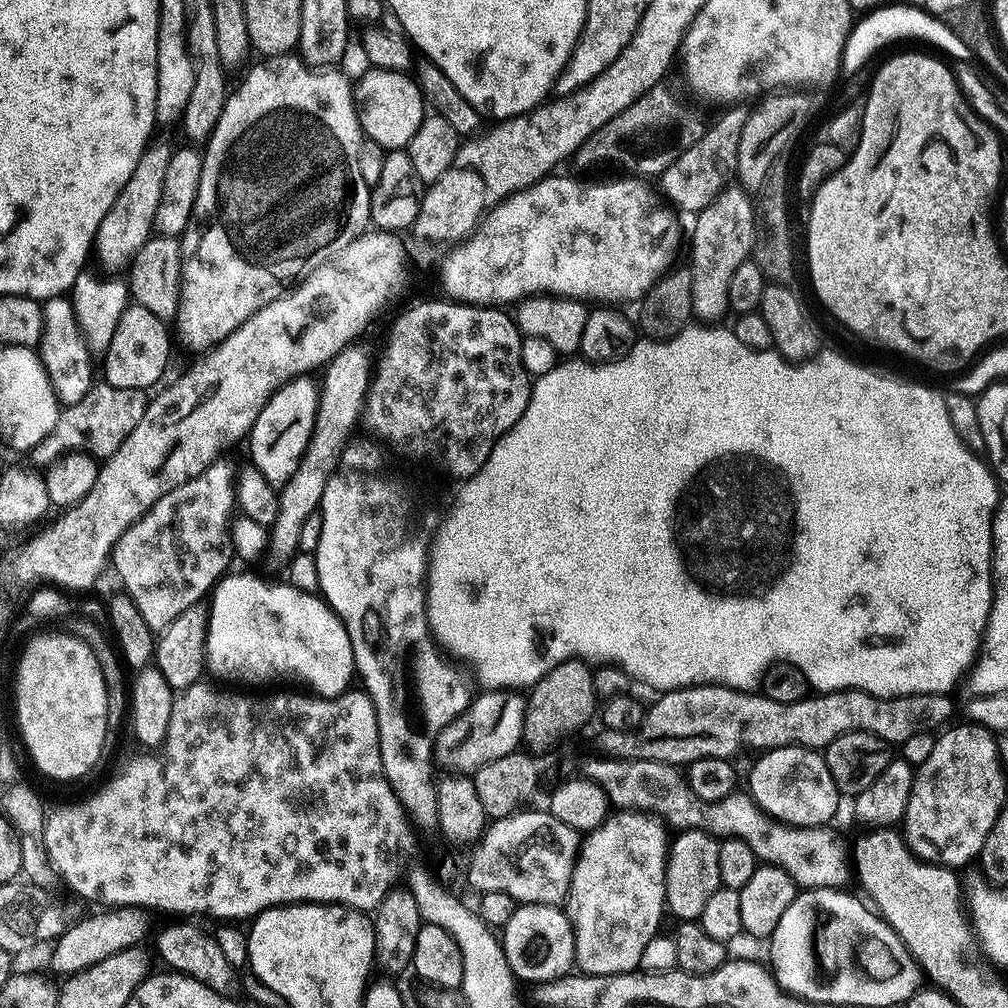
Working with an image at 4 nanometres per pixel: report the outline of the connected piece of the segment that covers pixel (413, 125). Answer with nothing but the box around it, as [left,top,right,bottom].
[354,67,426,150]

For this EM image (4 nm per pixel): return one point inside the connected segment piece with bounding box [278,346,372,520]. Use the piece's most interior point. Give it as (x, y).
(347, 377)

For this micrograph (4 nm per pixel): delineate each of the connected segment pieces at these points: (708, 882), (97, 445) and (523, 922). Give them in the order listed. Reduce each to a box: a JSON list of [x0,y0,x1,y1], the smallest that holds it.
[[664,828,722,922],[34,382,149,462],[502,904,576,982]]

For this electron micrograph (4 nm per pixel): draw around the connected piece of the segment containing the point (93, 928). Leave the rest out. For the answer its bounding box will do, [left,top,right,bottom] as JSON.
[52,906,152,974]

